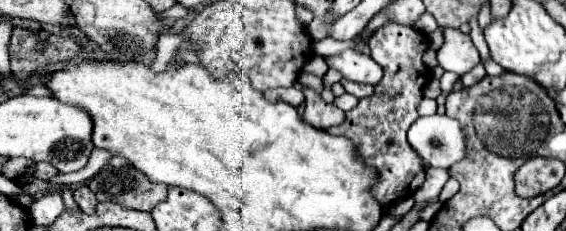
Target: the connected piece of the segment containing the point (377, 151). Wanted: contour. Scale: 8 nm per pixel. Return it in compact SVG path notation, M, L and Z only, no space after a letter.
M386 24L378 28L366 44L370 48L372 60L384 68L384 78L376 84L376 92L370 98L362 98L354 110L346 112L346 120L328 128L328 134L352 140L362 162L378 170L378 178L370 194L382 206L390 206L400 198L412 196L425 181L422 160L408 144L406 132L418 118L416 108L424 96L422 90L432 78L430 70L422 62L422 54L428 48L428 38L410 26Z

